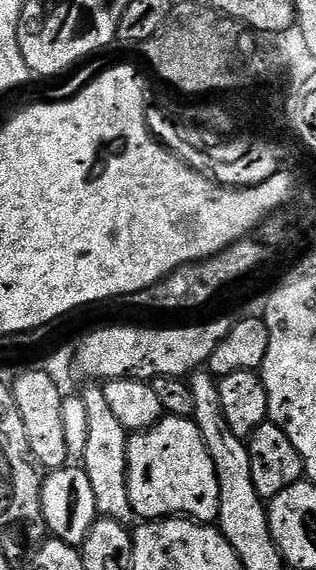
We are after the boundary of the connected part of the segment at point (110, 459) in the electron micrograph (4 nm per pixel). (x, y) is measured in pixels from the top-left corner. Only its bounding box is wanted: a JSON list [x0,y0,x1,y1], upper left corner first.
[81,384,137,523]

